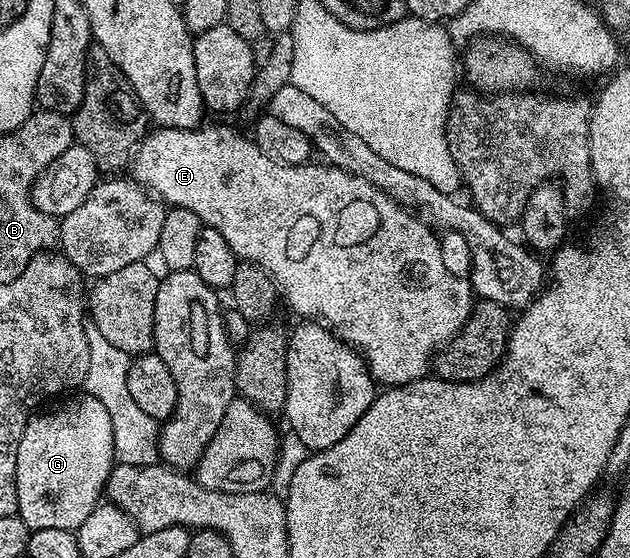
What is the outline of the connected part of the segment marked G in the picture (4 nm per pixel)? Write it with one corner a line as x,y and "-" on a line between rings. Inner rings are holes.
87,392
81,393
81,395
81,398
72,398
69,402
62,403
57,410
52,410
49,414
33,413
22,432
22,440
18,444
18,456
16,457
16,513
28,525
29,531
41,530
42,528
66,528
75,532
79,530
82,520
86,520
86,516
90,516
90,512
94,512
94,508
105,493
108,477
116,462
114,456
114,428
110,424
110,412
106,412
102,400
98,400
93,394

